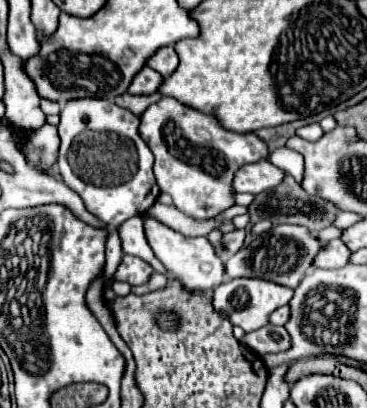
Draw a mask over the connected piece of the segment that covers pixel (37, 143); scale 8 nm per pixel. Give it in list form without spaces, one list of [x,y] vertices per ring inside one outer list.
[[[45,123],[35,135],[29,137],[25,145],[25,157],[29,165],[41,165],[41,167],[51,167],[57,161],[57,149],[59,149],[59,137],[57,137],[57,127]]]

